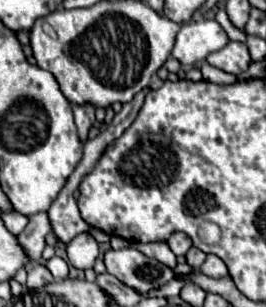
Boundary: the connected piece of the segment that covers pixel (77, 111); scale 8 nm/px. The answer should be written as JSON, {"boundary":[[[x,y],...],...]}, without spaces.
{"boundary":[[[91,104],[73,106],[73,114],[75,114],[75,124],[77,124],[81,140],[87,140],[87,132],[95,122],[95,106],[91,106]]]}

